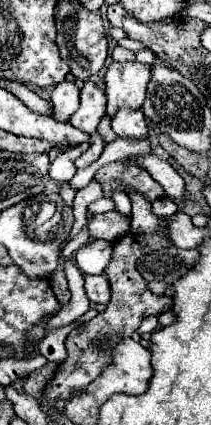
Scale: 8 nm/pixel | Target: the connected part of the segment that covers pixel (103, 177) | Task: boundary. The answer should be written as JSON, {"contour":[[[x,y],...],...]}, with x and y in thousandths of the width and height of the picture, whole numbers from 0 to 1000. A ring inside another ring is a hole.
{"contour":[[[540,379],[540,384],[474,393],[455,407],[455,426],[483,435],[502,464],[521,464],[540,445],[588,449],[597,440],[673,454],[711,473],[739,473],[777,459],[768,440],[711,416],[692,398],[645,393],[645,388],[597,393],[578,379]]]}

